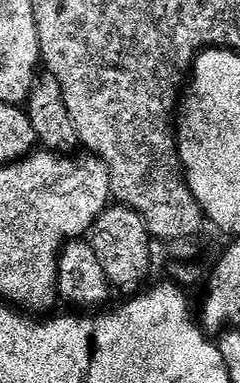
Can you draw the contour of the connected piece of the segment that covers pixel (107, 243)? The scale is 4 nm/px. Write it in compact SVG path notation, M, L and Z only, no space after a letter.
M122 205L106 207L90 229L89 242L93 253L97 253L101 269L105 269L105 277L116 292L135 293L144 286L142 283L151 275L153 236L145 221L133 209Z

